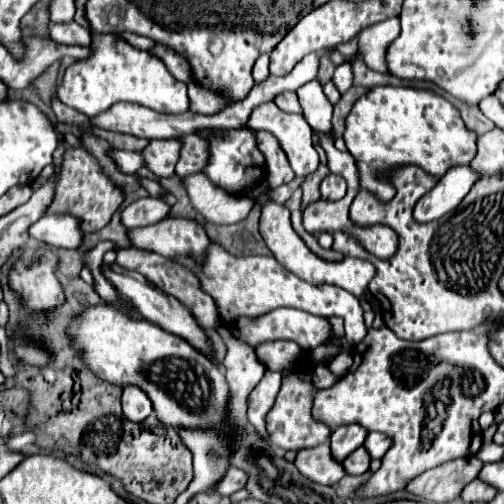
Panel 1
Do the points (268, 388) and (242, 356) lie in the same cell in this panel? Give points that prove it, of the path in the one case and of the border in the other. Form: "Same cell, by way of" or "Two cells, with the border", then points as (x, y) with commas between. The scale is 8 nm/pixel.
Two cells, with the border (248, 422), (247, 397), (252, 393), (252, 390), (260, 383), (260, 380), (262, 380), (262, 378), (264, 377), (264, 374), (266, 373), (267, 369)

